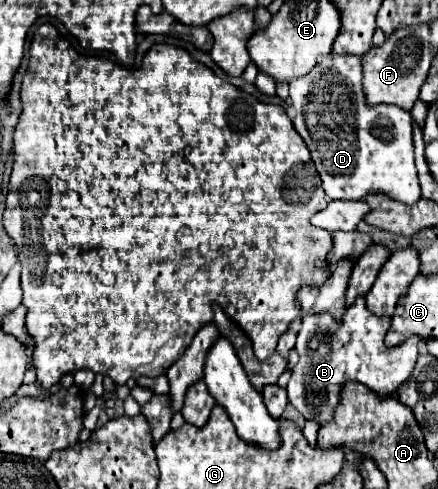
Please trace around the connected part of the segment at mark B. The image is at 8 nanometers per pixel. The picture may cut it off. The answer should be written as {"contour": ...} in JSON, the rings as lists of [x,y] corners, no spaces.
{"contour":[[[358,295],[356,301],[346,309],[342,321],[336,321],[330,313],[312,313],[312,317],[302,317],[296,341],[300,359],[292,369],[292,377],[286,387],[290,403],[306,419],[324,423],[330,421],[332,411],[338,405],[338,391],[346,381],[360,381],[380,397],[394,393],[414,369],[420,337],[410,337],[404,341],[404,345],[388,347],[384,343],[388,327],[390,319],[374,315],[366,307],[366,299],[362,295]]]}

